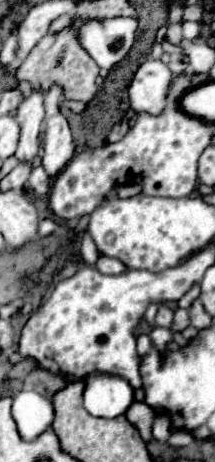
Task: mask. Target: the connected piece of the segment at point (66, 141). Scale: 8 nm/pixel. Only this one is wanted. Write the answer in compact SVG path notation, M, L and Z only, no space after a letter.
M52 86L46 92L46 136L42 152L42 166L50 178L56 178L62 172L62 168L72 160L76 150L68 128L68 120L58 110L60 100L60 86Z

